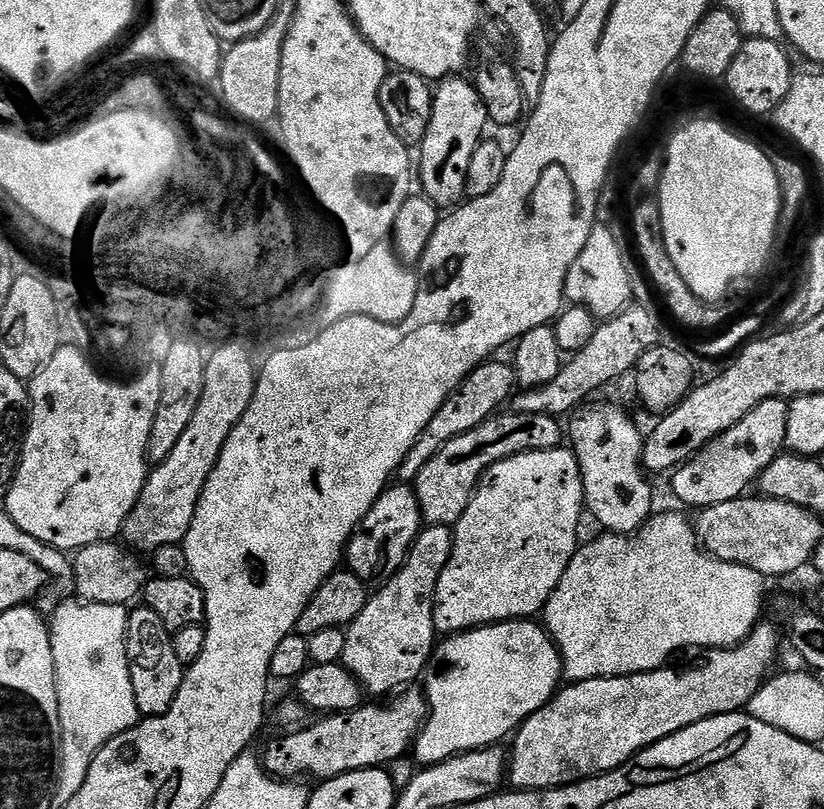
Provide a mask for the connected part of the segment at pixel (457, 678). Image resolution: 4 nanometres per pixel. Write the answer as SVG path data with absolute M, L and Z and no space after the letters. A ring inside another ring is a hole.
M532 618L486 624L449 635L437 643L431 663L426 676L428 718L418 740L421 745L444 744L445 757L507 741L524 721L548 704L562 684L560 651Z

